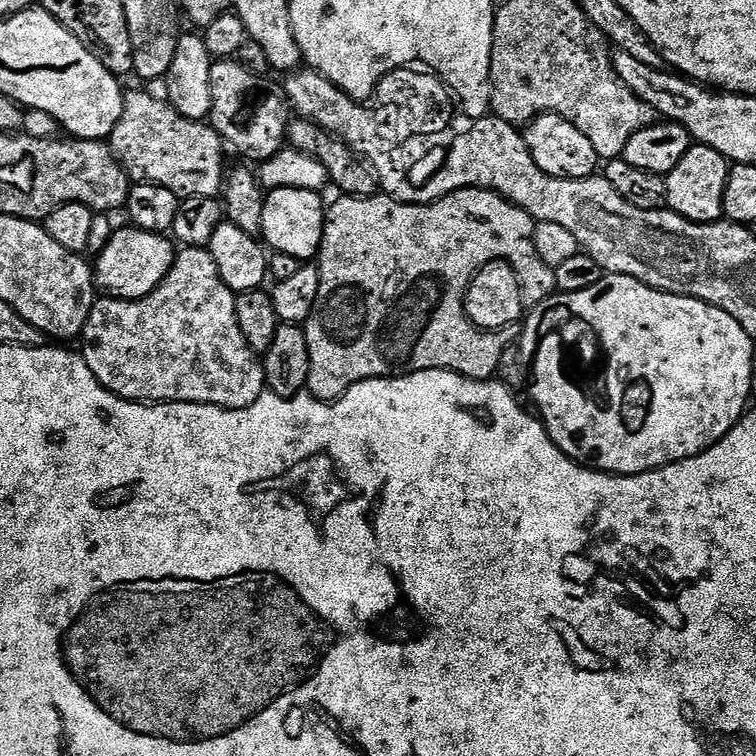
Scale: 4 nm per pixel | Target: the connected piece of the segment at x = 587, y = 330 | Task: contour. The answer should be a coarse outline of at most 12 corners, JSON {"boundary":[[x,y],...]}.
{"boundary":[[605,274],[518,341],[576,463],[637,476],[740,421],[726,310]]}

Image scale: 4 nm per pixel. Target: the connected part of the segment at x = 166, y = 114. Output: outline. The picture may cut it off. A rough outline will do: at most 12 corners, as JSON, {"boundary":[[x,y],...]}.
{"boundary":[[147,90],[124,93],[110,147],[136,182],[219,197],[226,145]]}

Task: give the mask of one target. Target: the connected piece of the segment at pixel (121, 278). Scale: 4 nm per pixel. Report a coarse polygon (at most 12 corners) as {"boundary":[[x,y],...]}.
{"boundary":[[125,226],[94,260],[96,287],[141,300],[177,249],[167,235]]}

